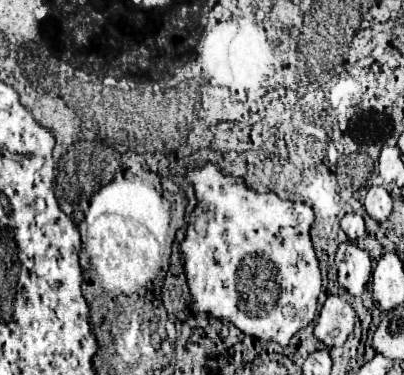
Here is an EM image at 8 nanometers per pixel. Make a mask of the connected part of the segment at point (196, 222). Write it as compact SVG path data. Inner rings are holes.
M210 161L202 167L190 167L184 177L192 185L196 197L186 237L180 241L192 307L200 313L208 313L220 321L236 325L244 335L258 341L276 341L286 347L294 333L314 321L316 299L322 287L318 259L310 239L310 225L314 221L312 207L280 199L272 191L258 193L248 187L244 177L224 173Z

